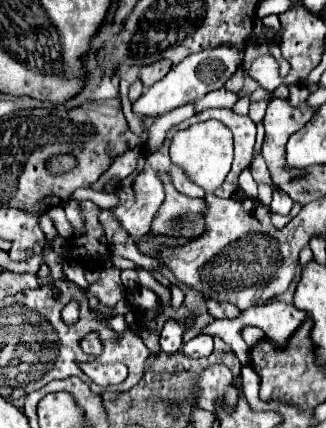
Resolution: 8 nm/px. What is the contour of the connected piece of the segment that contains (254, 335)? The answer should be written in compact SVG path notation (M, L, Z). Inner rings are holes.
M250 326L250 328L244 328L242 338L244 338L244 342L252 348L252 346L256 346L256 342L260 342L260 338L264 338L264 332L262 332L260 328Z

